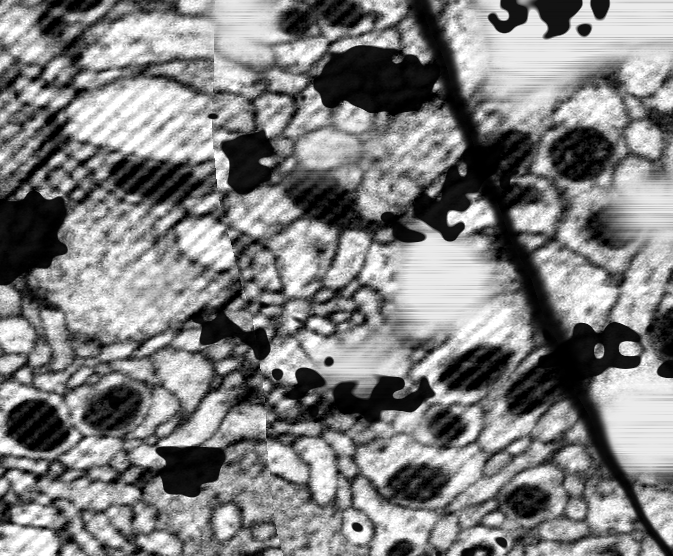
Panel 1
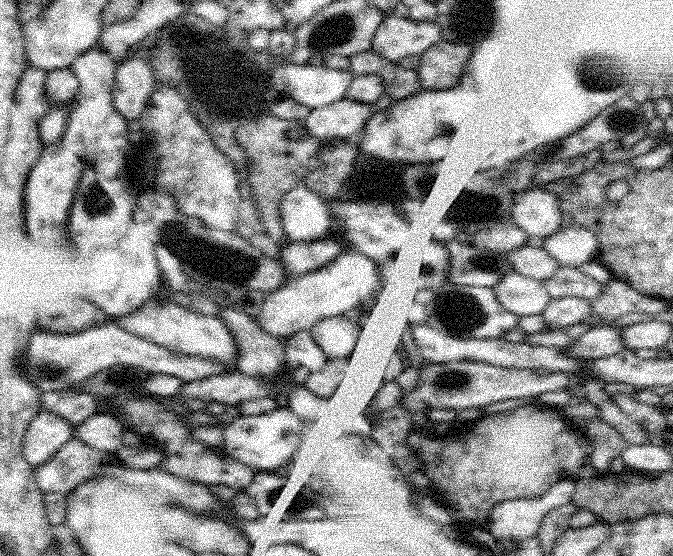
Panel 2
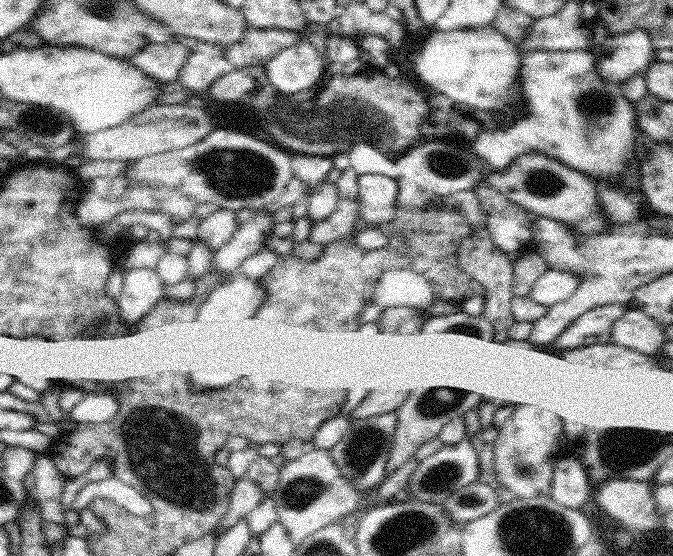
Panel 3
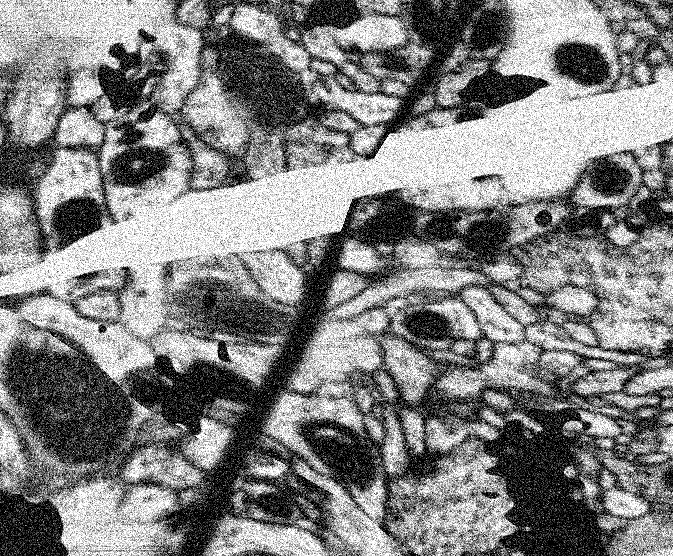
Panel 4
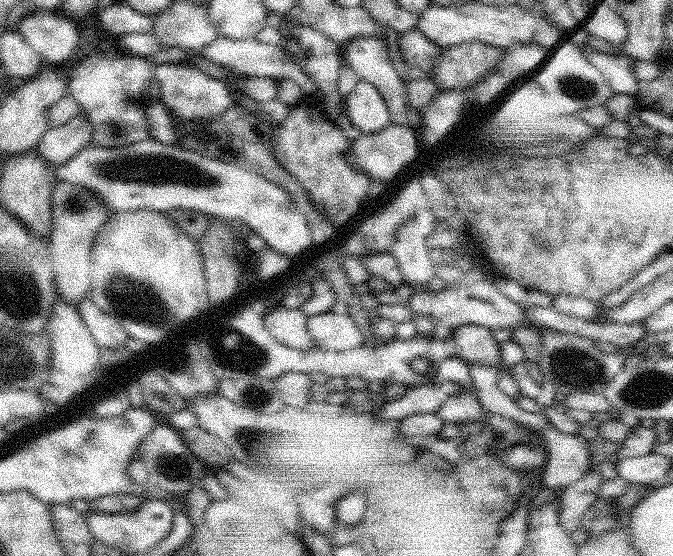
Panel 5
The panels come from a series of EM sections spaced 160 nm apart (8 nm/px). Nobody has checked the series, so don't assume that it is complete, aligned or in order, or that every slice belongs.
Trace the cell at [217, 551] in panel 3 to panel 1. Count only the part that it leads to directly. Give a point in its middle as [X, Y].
[322, 483]

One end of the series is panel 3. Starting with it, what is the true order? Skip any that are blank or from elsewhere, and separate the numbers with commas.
3, 1, 5, 4, 2

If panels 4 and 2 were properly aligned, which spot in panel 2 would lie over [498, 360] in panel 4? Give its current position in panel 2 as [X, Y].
[527, 333]

